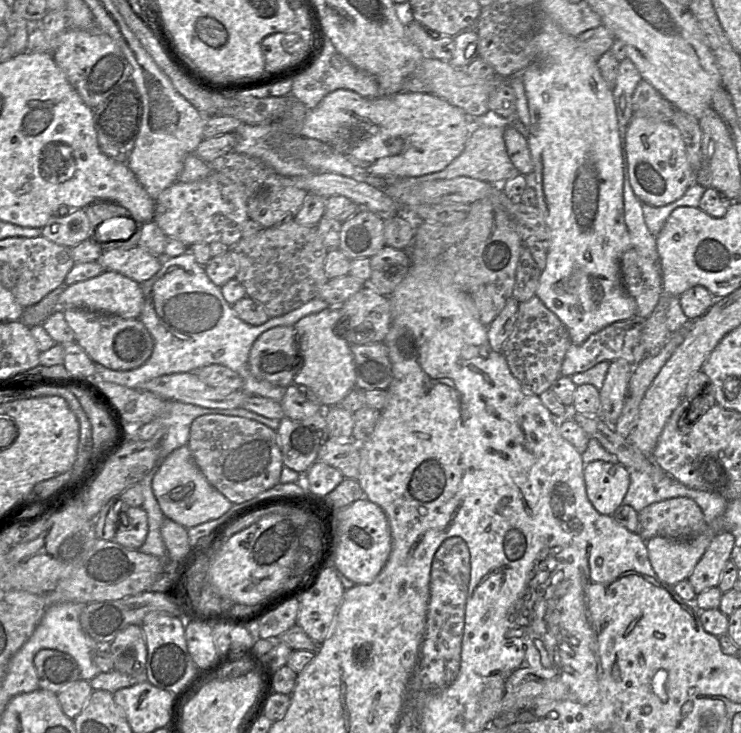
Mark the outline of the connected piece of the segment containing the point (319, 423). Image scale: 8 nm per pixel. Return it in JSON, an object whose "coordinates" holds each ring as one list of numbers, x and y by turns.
{"coordinates":[[324,409,303,420,284,417,276,432,284,466,299,474,318,461,318,451,329,438]]}

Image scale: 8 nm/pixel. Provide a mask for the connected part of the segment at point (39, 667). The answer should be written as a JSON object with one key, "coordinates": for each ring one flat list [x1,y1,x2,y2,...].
{"coordinates":[[59,650,38,651,34,657,34,667,39,688,55,694,80,679,80,669,76,660]]}

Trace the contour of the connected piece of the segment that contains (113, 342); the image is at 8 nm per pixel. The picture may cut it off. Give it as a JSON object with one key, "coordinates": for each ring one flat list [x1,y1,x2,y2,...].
{"coordinates":[[63,309,64,318,75,334,78,343,95,364,115,371,128,371,142,366,151,356,153,339,142,321,124,319,88,311,86,309]]}

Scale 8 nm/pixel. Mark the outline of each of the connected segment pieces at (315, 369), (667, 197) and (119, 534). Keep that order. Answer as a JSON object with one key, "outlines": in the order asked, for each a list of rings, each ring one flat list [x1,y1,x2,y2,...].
{"outlines":[[[328,307,318,313,302,317,293,326,299,348,299,358,302,359,302,367,295,375,293,383,309,388,323,407,339,405,356,385,351,345,339,335,338,321,342,320,339,308]],[[633,115,626,130,626,152,630,185,643,204,666,206,681,198,695,181,686,146,672,123]],[[125,507,112,541,130,550,138,550,148,534,147,513,142,507]]]}

